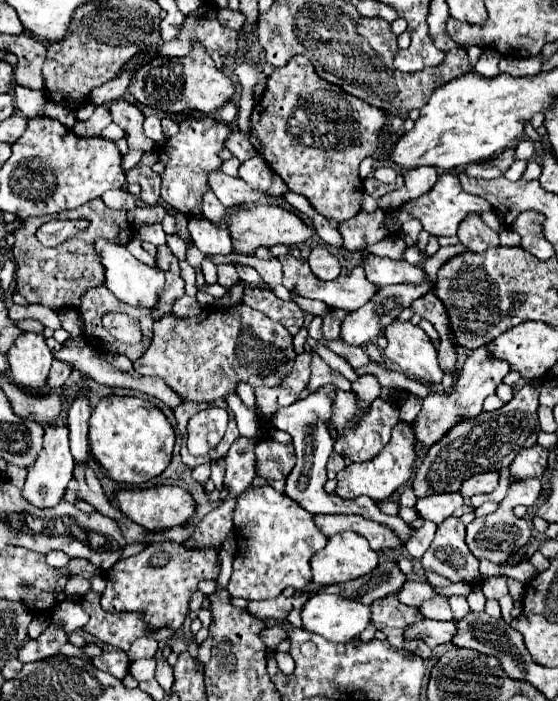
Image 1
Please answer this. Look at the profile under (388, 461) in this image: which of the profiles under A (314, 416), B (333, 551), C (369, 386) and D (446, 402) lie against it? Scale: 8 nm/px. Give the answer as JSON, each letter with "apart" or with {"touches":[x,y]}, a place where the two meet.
{"A":{"touches":[355,497]},"B":"apart","C":"apart","D":{"touches":[414,434]}}

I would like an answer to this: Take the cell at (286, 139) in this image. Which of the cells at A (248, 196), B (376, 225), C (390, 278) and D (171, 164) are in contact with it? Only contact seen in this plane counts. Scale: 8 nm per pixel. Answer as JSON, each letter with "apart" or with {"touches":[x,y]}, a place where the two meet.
{"A":"apart","B":{"touches":[350,217]},"C":"apart","D":"apart"}

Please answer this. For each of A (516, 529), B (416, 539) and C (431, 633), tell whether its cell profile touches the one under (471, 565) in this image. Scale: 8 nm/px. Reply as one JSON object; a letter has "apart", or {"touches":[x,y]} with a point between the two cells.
{"A":{"touches":[467,545]},"B":{"touches":[431,542]},"C":"apart"}

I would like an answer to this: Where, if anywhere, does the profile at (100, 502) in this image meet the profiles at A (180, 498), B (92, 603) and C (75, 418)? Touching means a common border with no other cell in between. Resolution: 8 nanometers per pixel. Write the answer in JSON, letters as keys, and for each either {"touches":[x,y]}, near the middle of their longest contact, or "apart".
{"A":{"touches":[119,509]},"B":"apart","C":{"touches":[82,465]}}

